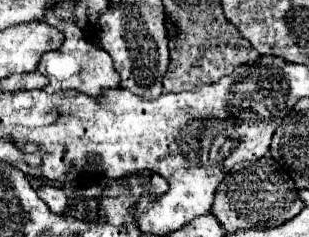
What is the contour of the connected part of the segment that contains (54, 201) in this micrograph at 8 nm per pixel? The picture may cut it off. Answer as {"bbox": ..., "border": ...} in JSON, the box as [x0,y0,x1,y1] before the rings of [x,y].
{"bbox":[38,186,66,212],"border":[[[40,186],[38,190],[38,196],[48,204],[48,208],[52,210],[52,212],[64,212],[66,210],[66,194],[64,194],[64,190],[60,190],[60,188],[54,188],[54,186]]]}

